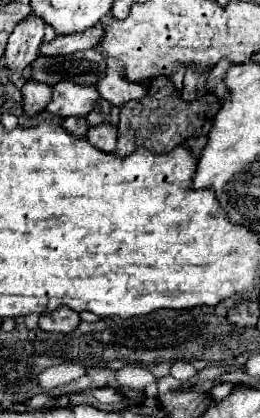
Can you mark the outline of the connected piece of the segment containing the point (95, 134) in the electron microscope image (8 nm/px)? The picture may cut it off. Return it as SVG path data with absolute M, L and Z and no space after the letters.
M100 123L100 125L90 127L86 137L94 147L98 147L98 149L102 149L106 153L112 153L116 149L116 135L118 135L118 129L114 125Z

